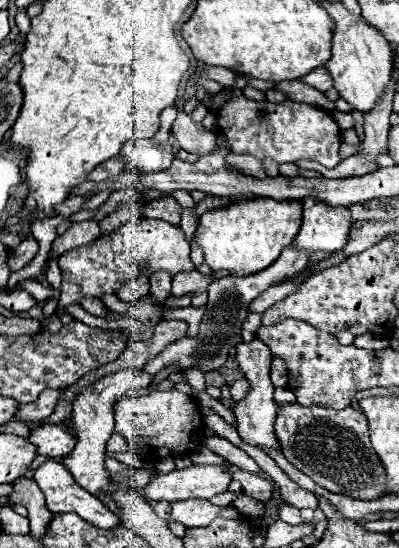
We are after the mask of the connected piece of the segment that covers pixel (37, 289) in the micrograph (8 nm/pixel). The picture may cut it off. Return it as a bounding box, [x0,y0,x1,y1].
[21,278,60,301]

